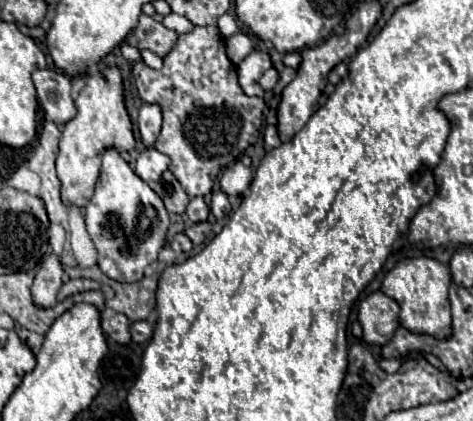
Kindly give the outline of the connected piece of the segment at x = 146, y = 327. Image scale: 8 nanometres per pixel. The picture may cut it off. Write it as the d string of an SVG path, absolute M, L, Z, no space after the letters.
M136 321L130 325L130 335L134 343L144 343L152 335L152 325L148 321Z

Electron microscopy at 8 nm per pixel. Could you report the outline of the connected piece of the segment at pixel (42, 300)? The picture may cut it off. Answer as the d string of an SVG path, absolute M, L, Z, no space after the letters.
M56 255L44 259L40 271L34 277L32 285L32 301L40 309L48 309L56 305L56 293L62 287L62 265Z

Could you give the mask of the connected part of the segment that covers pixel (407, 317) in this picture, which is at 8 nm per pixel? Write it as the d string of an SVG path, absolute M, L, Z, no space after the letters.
M418 257L400 261L382 283L382 291L400 305L400 323L416 335L430 335L434 339L448 339L452 335L452 315L448 301L450 269L436 259Z

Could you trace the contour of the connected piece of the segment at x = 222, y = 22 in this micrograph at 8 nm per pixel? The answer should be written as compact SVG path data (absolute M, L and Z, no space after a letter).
M222 15L220 19L218 19L218 27L220 27L220 33L222 33L222 37L230 37L230 35L234 35L234 33L238 33L238 25L236 25L236 19L232 17L232 15Z

